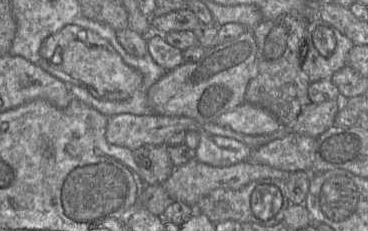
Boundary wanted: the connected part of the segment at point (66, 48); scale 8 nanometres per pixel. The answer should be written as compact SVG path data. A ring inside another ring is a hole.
M67 25L49 36L41 45L39 67L69 86L88 90L100 100L125 100L142 85L139 71L125 64L111 44L96 33L76 25Z

